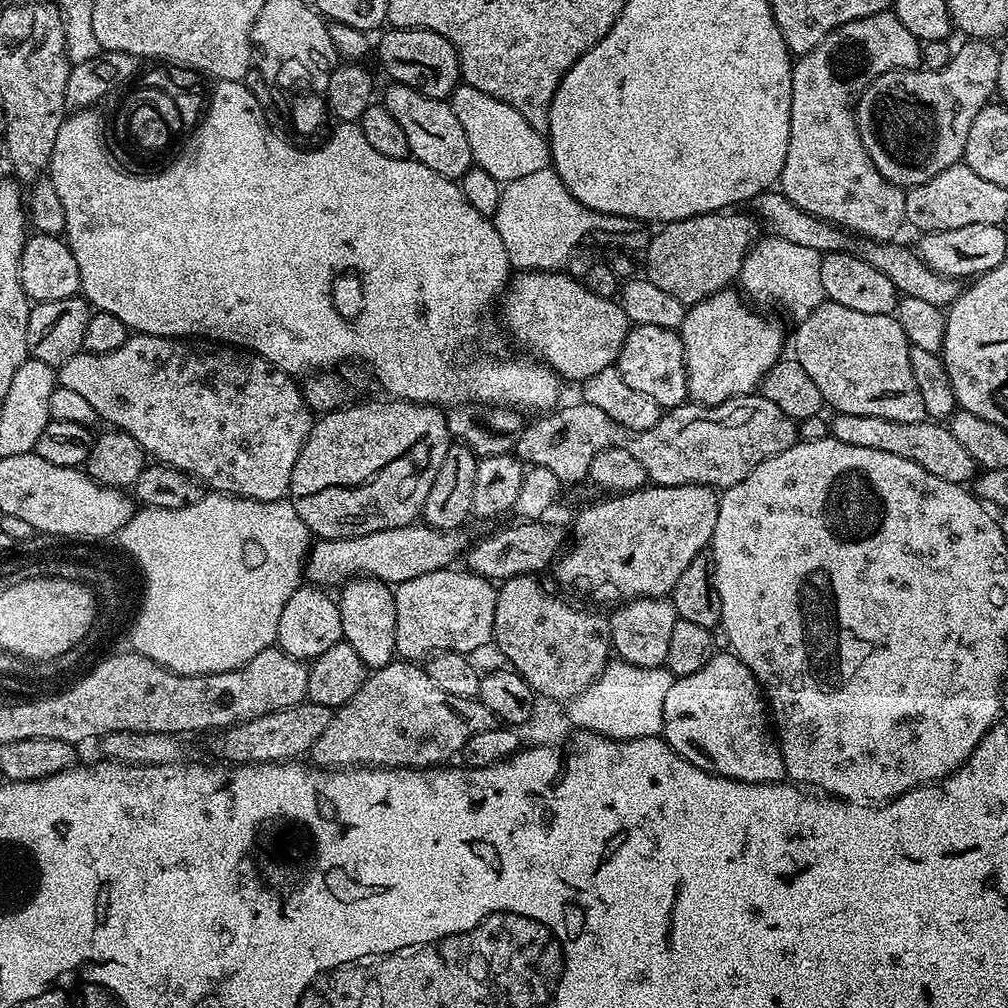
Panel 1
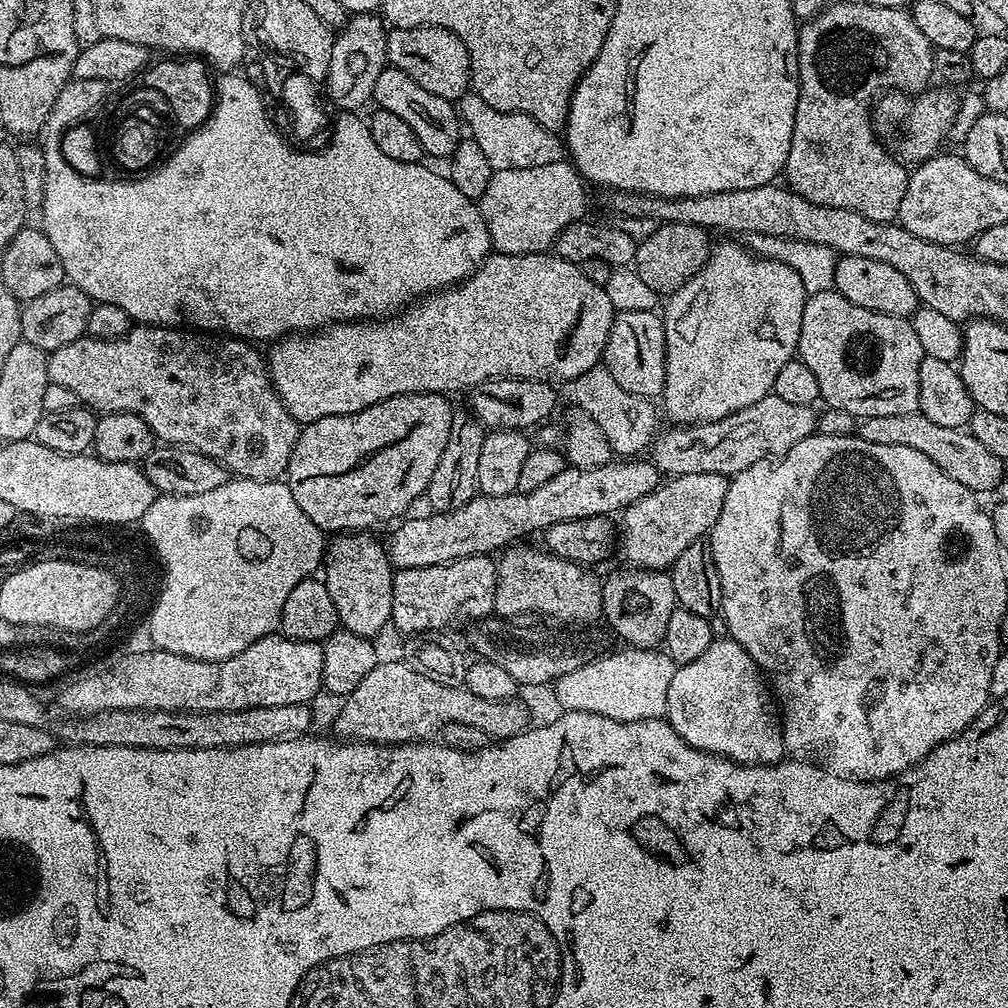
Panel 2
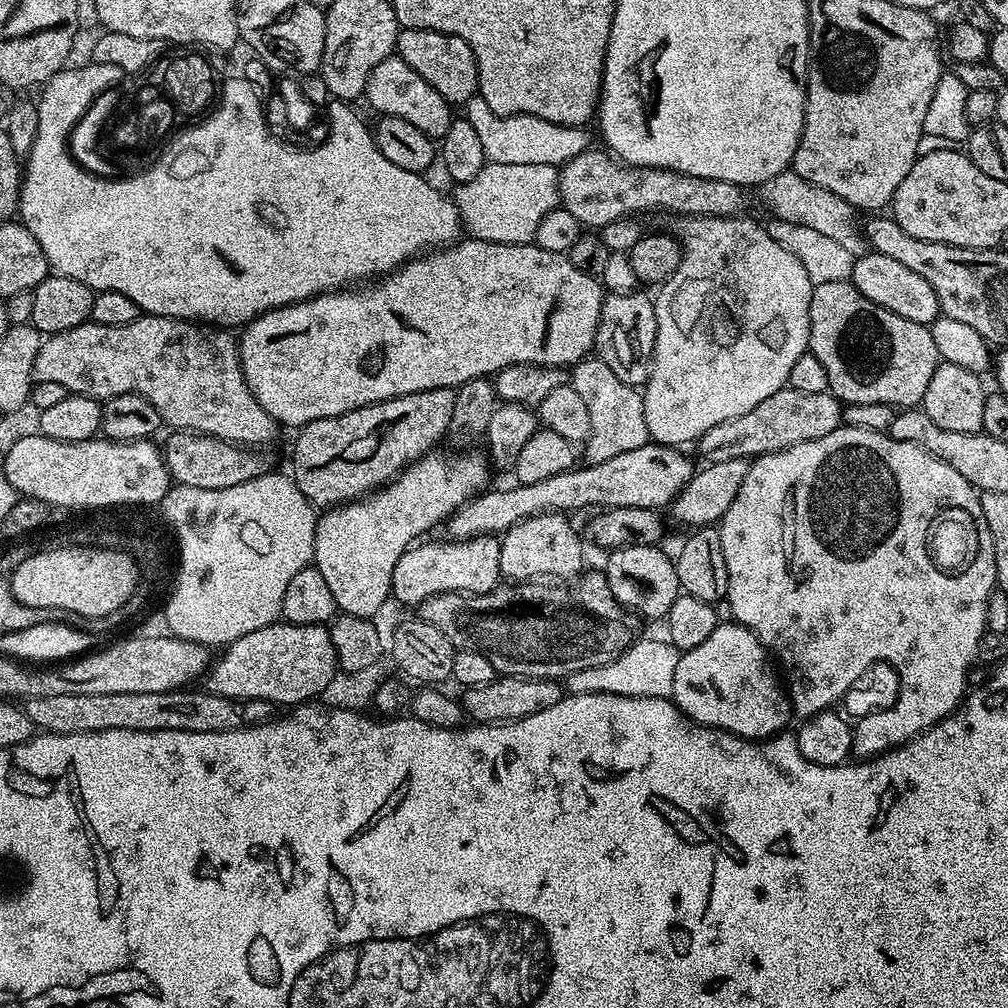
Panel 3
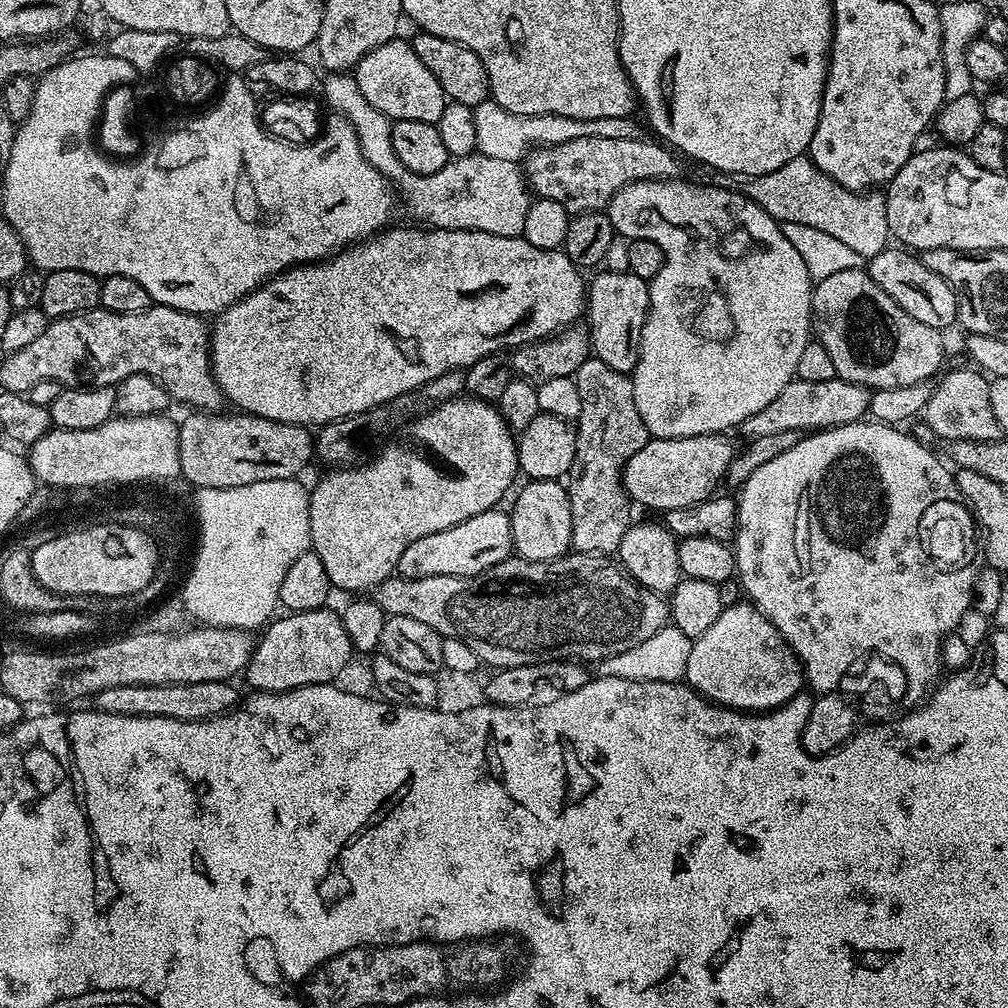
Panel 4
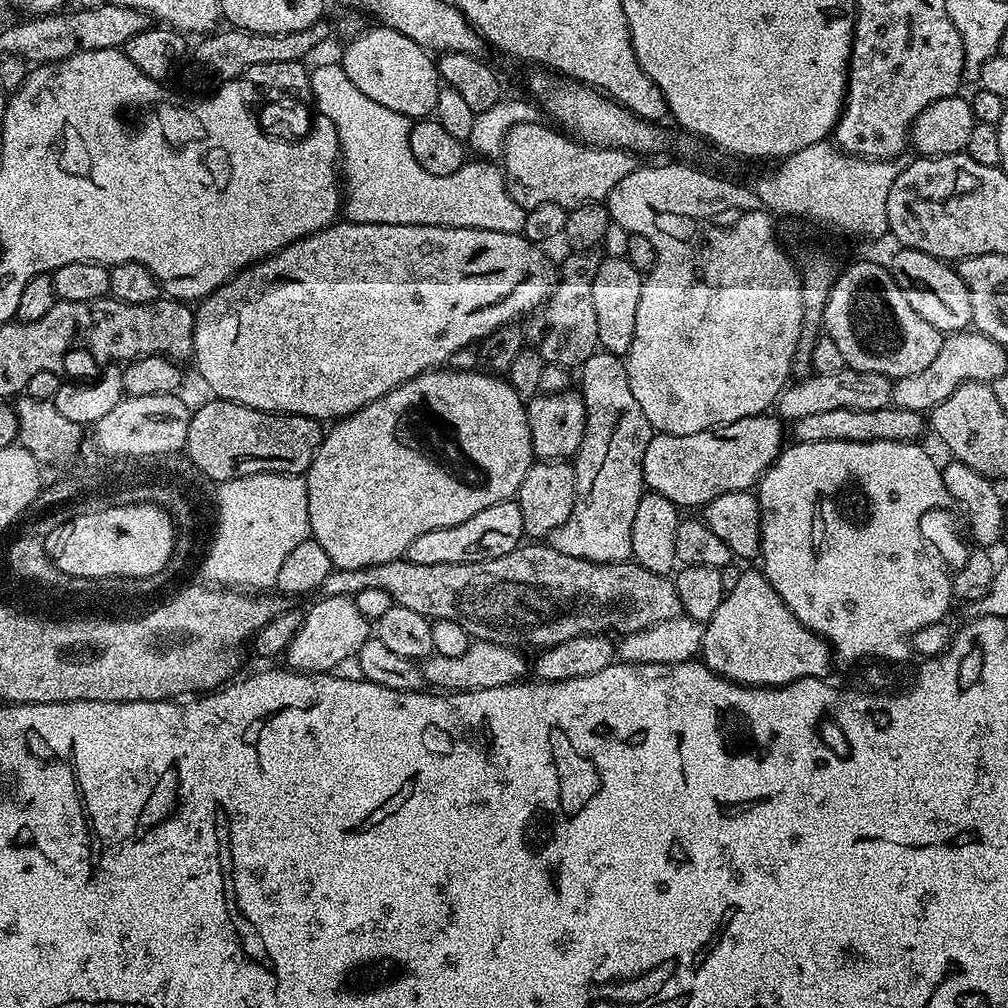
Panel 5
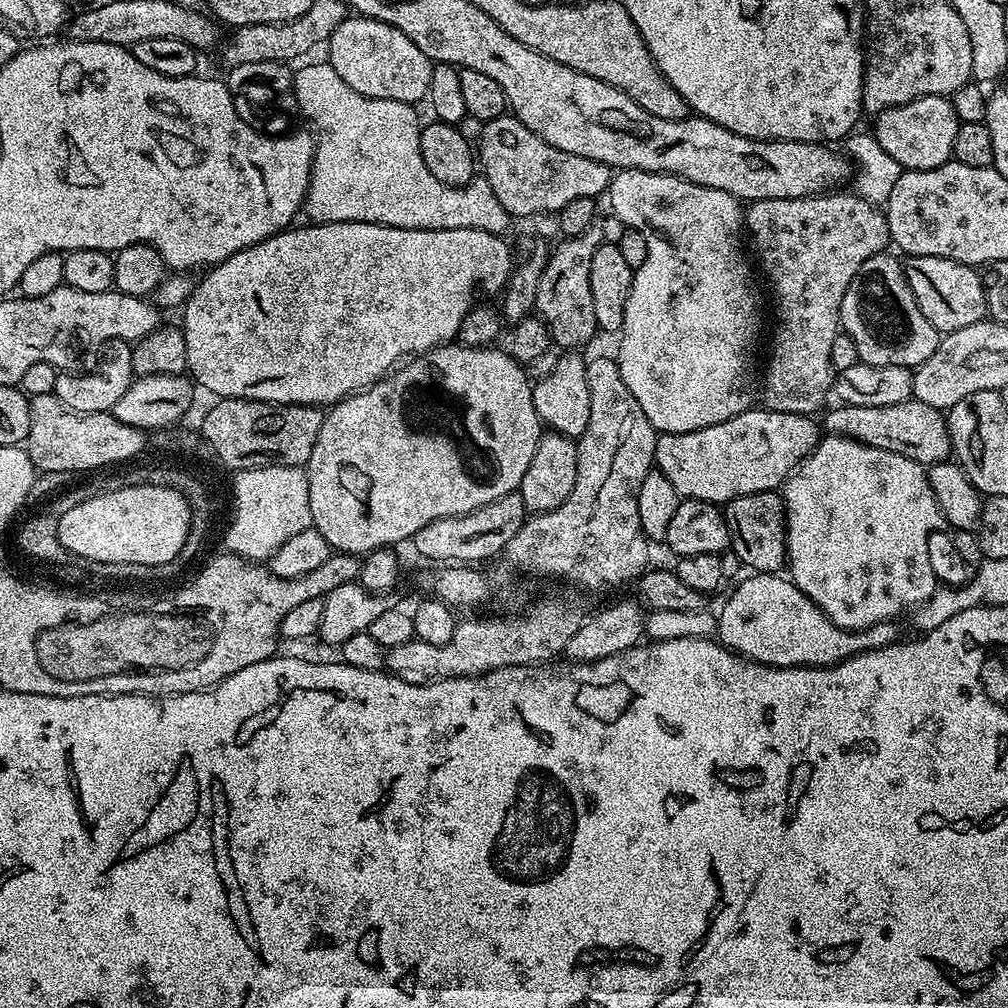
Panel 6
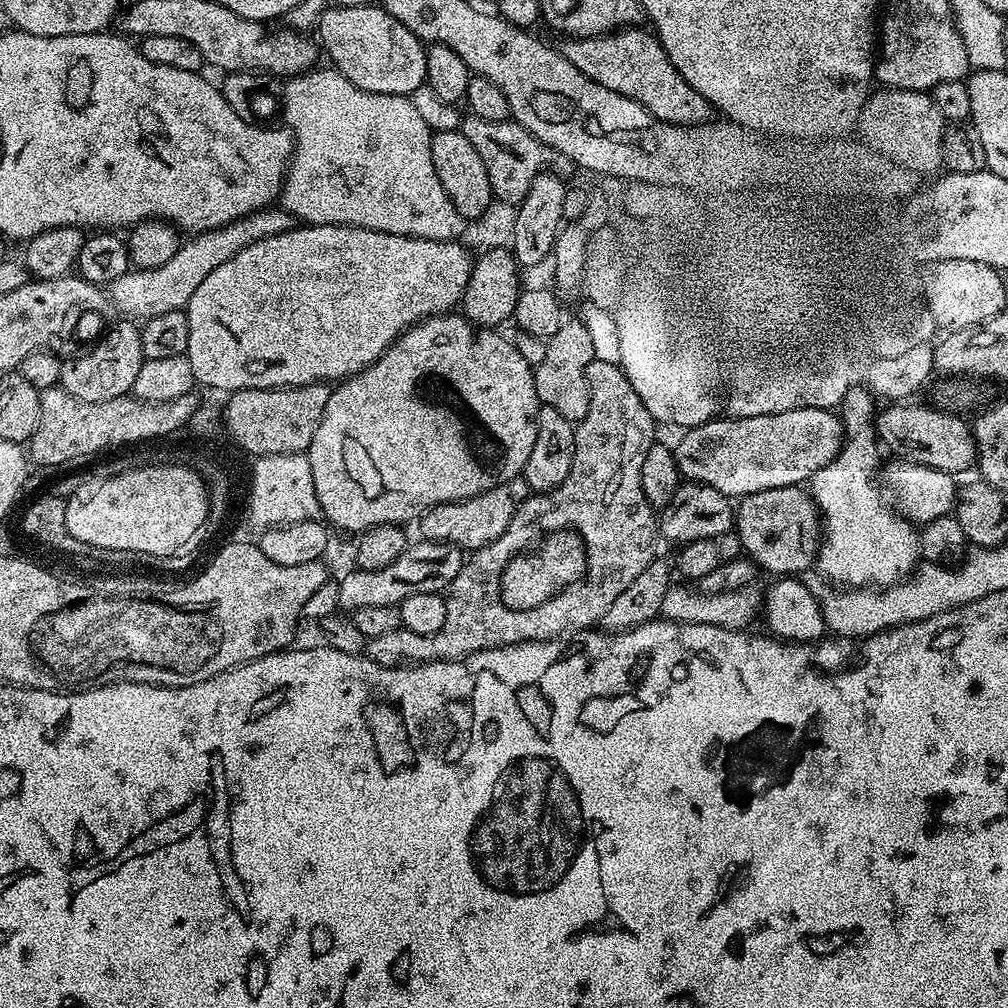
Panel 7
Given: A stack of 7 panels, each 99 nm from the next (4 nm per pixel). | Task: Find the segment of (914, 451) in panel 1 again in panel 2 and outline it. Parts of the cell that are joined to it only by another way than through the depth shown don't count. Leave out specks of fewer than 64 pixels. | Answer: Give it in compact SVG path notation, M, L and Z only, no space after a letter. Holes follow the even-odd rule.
M922 413L886 414L885 416L870 416L861 419L858 424L858 435L866 442L874 442L878 446L910 446L926 454L942 474L950 474L954 482L962 482L971 492L983 494L992 492L1000 484L1004 476L1005 461L999 460L978 438L964 428L947 428L930 422Z

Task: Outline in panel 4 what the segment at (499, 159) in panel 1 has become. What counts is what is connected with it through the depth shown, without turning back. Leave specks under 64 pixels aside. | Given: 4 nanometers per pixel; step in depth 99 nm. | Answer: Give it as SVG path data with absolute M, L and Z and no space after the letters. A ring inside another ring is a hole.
M490 98L483 100L477 108L473 108L472 113L474 114L474 134L478 138L476 152L486 158L506 158L520 162L534 148L549 148L562 142L574 142L574 138L634 138L635 140L643 140L646 136L642 124L642 129L640 129L639 122L632 116L579 120L578 118L562 118L558 114L538 116L510 114L510 110L502 110L502 106L498 106Z

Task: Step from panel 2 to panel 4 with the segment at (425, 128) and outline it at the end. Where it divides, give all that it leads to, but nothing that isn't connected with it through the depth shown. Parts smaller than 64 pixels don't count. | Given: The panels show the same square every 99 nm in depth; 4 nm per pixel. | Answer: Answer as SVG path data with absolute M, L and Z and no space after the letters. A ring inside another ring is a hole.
M395 38L370 50L356 64L354 75L358 90L362 90L366 102L370 102L374 110L382 110L382 114L386 114L393 122L417 120L436 124L442 118L446 103L442 86L438 86L438 78L434 78L434 74L426 70L422 58L414 54L407 39Z

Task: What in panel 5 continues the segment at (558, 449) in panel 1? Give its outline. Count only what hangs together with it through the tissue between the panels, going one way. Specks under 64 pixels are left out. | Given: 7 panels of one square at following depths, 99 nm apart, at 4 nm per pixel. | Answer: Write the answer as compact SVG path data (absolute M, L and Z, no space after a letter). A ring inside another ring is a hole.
M845 370L825 376L812 374L808 378L802 384L789 383L780 393L774 408L781 421L791 422L806 414L818 414L818 410L882 410L892 403L894 380L890 376Z

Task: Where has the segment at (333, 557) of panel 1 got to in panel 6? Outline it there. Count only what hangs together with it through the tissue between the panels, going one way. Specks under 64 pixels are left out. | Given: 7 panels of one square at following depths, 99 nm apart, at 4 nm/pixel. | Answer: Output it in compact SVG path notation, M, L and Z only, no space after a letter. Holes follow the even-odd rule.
M753 406L747 412L731 416L726 422L718 422L714 426L706 426L693 432L666 432L657 435L655 467L670 483L682 498L705 500L717 506L728 501L754 494L755 492L771 492L779 489L784 481L796 470L796 465L816 448L822 439L822 428L816 424L811 415L790 414L789 412L769 412L763 406Z

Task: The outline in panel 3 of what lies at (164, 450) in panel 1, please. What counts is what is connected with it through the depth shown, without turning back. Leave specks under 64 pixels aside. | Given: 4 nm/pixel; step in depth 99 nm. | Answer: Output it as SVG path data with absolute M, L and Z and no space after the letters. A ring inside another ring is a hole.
M147 314L126 326L79 324L74 330L53 332L45 339L34 360L34 377L42 382L59 382L69 394L93 396L101 402L118 394L136 392L152 403L161 421L172 430L199 432L201 436L213 436L237 446L260 446L256 444L272 444L276 440L276 420L262 410L242 372L237 337L216 326Z

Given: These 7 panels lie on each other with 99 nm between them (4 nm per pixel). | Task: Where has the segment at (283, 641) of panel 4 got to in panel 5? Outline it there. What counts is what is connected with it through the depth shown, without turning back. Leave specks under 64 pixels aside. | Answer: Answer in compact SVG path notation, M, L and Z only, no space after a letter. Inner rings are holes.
M324 596L304 612L304 622L290 642L286 653L287 667L293 672L331 673L339 661L362 650L362 642L370 639L370 621L358 610L351 596Z

